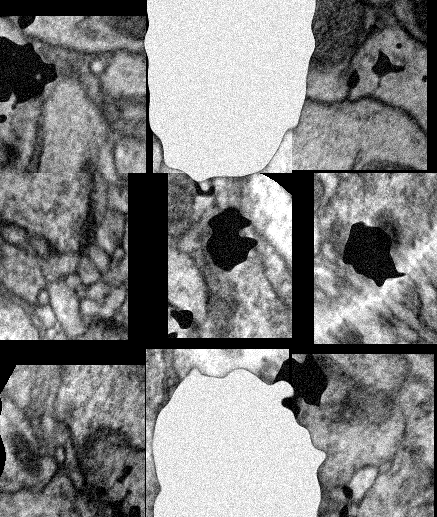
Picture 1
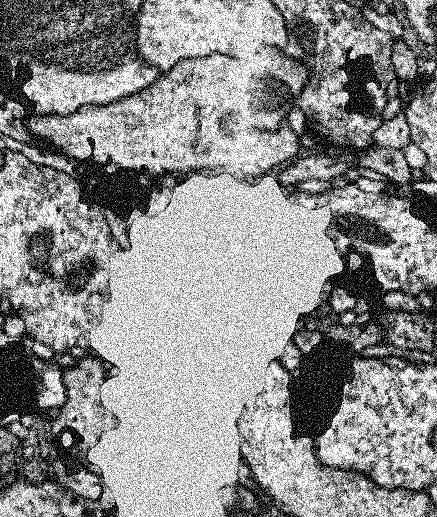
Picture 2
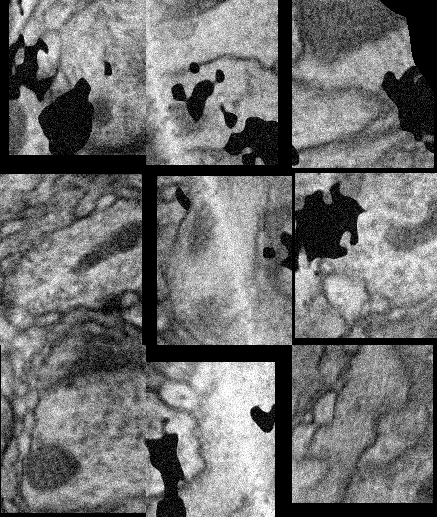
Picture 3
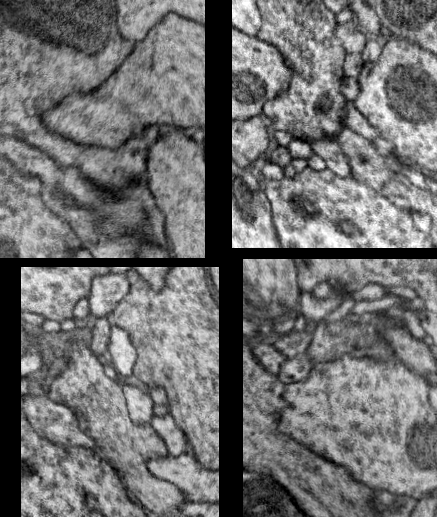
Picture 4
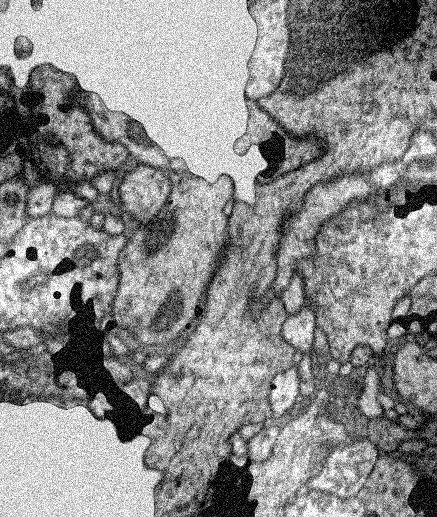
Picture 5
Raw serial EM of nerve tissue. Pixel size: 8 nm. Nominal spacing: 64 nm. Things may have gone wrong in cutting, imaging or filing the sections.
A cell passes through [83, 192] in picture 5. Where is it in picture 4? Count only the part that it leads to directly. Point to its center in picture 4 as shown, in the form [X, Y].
[300, 148]

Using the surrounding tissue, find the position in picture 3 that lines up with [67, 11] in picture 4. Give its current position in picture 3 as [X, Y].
[358, 12]

